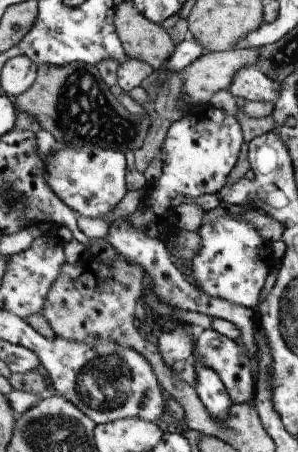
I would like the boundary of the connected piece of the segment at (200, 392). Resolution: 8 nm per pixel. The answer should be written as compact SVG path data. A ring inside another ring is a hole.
M197 364L196 369L196 395L206 407L206 411L210 413L210 417L222 423L222 419L226 419L226 415L230 413L230 407L233 405L232 399L220 377L214 373L214 369Z

